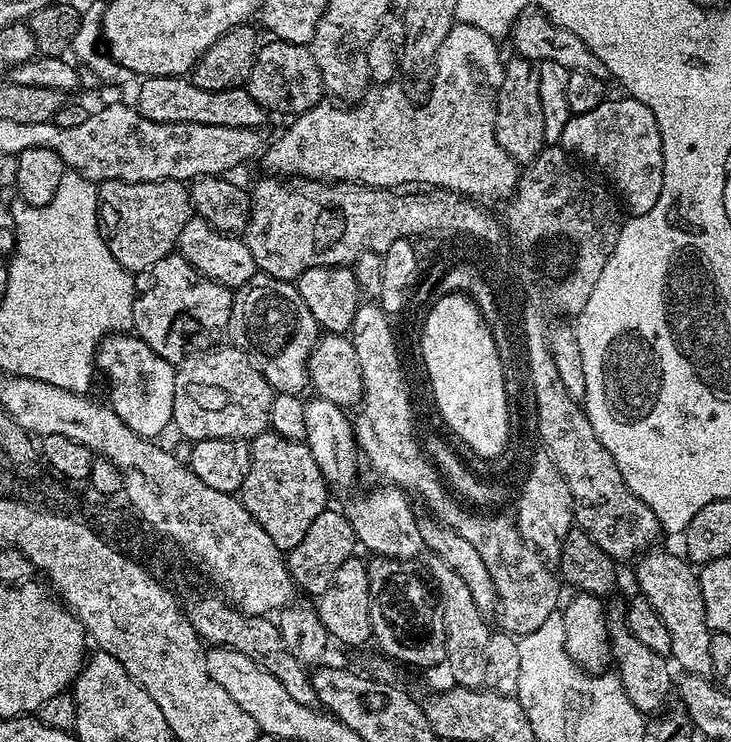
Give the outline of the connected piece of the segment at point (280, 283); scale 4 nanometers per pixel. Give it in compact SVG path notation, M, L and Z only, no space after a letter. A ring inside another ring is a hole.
M257 274L248 284L235 289L227 335L232 336L235 347L250 349L256 367L276 392L300 394L304 387L309 387L310 361L321 332L295 283Z

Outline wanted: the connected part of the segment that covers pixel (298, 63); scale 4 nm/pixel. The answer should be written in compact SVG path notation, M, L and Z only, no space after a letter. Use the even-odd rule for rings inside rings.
M275 38L269 41L256 49L256 61L246 85L248 93L269 113L285 112L288 118L295 118L325 99L318 62L314 62L314 54L307 44L291 44Z

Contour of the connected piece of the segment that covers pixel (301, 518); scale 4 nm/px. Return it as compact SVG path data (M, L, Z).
M269 430L263 432L261 436L253 436L250 447L252 449L250 470L238 493L239 499L244 501L244 509L256 519L258 526L262 526L266 534L270 534L274 546L278 546L281 552L287 554L294 546L298 546L298 542L302 542L302 538L306 538L306 530L310 530L314 518L318 518L318 514L322 514L329 507L329 483L320 473L318 464L304 442L287 440L277 432Z

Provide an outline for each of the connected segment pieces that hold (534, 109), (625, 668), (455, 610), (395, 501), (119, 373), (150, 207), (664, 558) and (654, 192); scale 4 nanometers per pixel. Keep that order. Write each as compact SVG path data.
M512 58L504 68L504 77L500 80L500 89L494 95L496 117L494 130L498 138L498 146L514 158L517 165L527 166L543 148L544 135L534 132L534 122L542 124L542 102L538 98L538 67L533 61L523 58Z
M609 599L606 604L604 625L608 627L610 660L614 665L614 672L622 682L624 693L628 695L630 702L634 702L634 706L639 712L645 714L659 713L665 707L663 704L664 699L668 696L668 691L671 688L673 691L674 688L674 680L672 684L673 669L665 657L654 654L654 650L650 650L650 646L645 646L644 643L638 642L638 638L634 638L634 634L630 634L628 623L626 622L627 603L623 599L621 601L611 600Z
M432 556L429 561L428 568L436 579L434 588L438 593L438 604L440 600L438 611L446 630L446 654L448 655L446 669L448 668L449 674L452 675L451 683L461 688L479 688L484 684L486 642L490 635L490 627L488 628L484 622L485 613L480 612L478 606L474 606L474 598L466 582L462 582L462 578L458 578L458 574L454 574L454 570L450 570L446 562L442 562L442 558Z
M385 486L380 490L354 497L344 508L344 513L357 541L372 552L388 558L408 560L425 551L419 521L408 502L407 493L397 486Z
M135 334L105 336L96 349L96 368L108 375L108 396L111 408L134 430L145 438L160 438L172 424L176 368L173 361L162 358L146 346Z
M105 180L99 185L98 215L110 254L128 272L145 272L154 262L174 252L179 245L182 226L192 219L190 188L182 180L155 180L132 184L128 180Z
M649 550L635 561L639 595L646 597L654 610L658 610L658 618L666 622L666 630L670 630L670 656L674 664L676 659L675 667L690 676L711 677L710 638L713 631L706 623L706 606L702 602L697 569L683 555L656 551Z
M606 98L590 114L572 115L566 122L566 130L562 130L559 147L569 154L580 155L586 163L604 172L603 179L614 189L623 207L627 211L629 208L632 216L641 216L654 210L654 202L662 194L662 134L649 108L637 100L623 99Z

